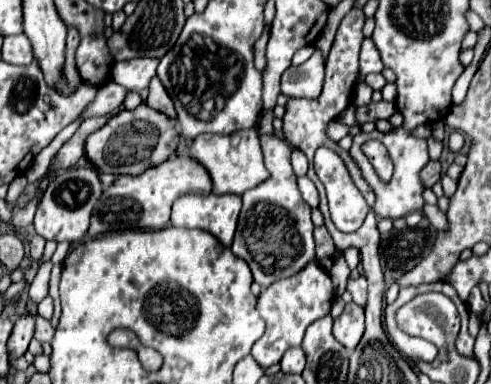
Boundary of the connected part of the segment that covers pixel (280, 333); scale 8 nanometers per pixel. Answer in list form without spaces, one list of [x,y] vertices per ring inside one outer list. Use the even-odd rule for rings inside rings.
[[[315,260],[309,262],[295,276],[263,288],[261,294],[257,296],[257,312],[265,320],[267,330],[253,344],[251,356],[261,364],[261,368],[279,364],[279,360],[289,348],[297,348],[301,344],[307,326],[329,314],[333,302],[335,302],[335,288],[331,276],[321,266],[317,266]]]

